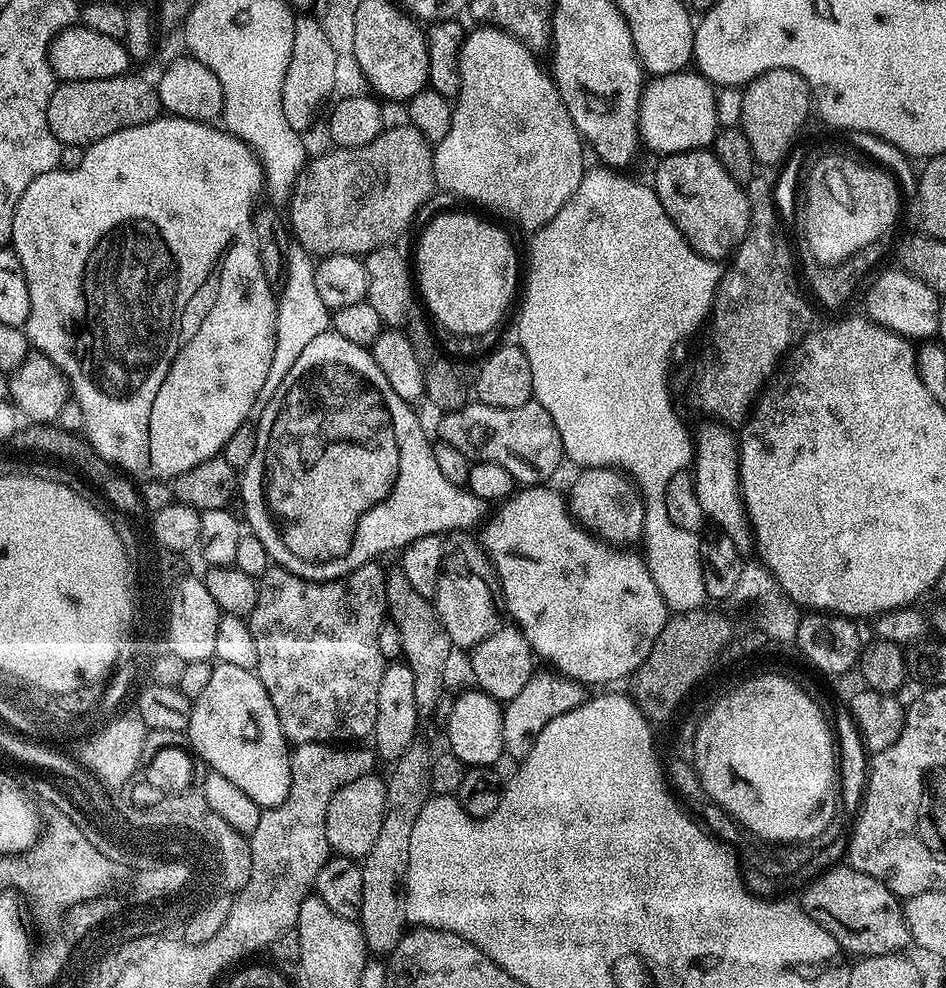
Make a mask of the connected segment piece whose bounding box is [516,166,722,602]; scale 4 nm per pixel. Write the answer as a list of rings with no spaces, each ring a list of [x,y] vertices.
[[[595,166],[596,168],[589,167],[584,173],[582,182],[578,182],[578,190],[571,196],[566,202],[566,206],[562,206],[562,210],[558,210],[558,214],[554,214],[554,218],[550,218],[548,224],[543,224],[542,227],[536,229],[535,232],[531,233],[530,240],[532,240],[532,245],[528,248],[528,285],[523,285],[522,296],[524,292],[524,301],[520,304],[520,317],[516,320],[516,332],[520,337],[518,337],[518,343],[526,354],[526,362],[530,362],[530,374],[532,375],[532,394],[535,403],[540,404],[546,410],[546,414],[550,414],[550,418],[554,418],[554,426],[558,426],[558,438],[562,438],[562,446],[564,447],[565,457],[569,461],[573,460],[574,463],[580,464],[581,469],[585,468],[610,468],[613,466],[619,466],[625,473],[630,474],[631,479],[634,481],[637,488],[640,489],[640,495],[644,497],[644,530],[642,533],[642,541],[644,540],[644,548],[642,547],[643,555],[648,561],[648,569],[650,574],[654,578],[654,582],[658,586],[658,590],[662,594],[664,600],[669,602],[675,602],[675,600],[701,600],[702,602],[708,600],[708,595],[706,594],[706,586],[702,582],[702,562],[700,561],[700,540],[698,536],[695,536],[692,532],[687,532],[684,528],[679,528],[674,521],[668,517],[668,504],[664,501],[664,495],[668,492],[668,483],[679,474],[680,471],[687,469],[691,465],[692,457],[694,455],[694,440],[688,432],[684,429],[684,424],[682,421],[676,417],[676,412],[672,409],[672,402],[666,396],[668,390],[668,359],[672,356],[672,351],[676,348],[676,343],[683,338],[687,332],[692,332],[696,327],[699,329],[701,325],[707,321],[711,311],[712,311],[712,298],[716,294],[716,287],[720,281],[720,273],[722,271],[721,265],[714,260],[707,260],[702,254],[698,254],[693,248],[689,246],[686,242],[686,238],[678,230],[678,226],[674,226],[674,222],[666,214],[666,210],[662,206],[662,202],[656,197],[655,187],[649,186],[648,188],[644,184],[639,184],[636,180],[630,180],[628,177],[624,176],[626,174],[621,174],[619,171],[613,170],[607,166]]]

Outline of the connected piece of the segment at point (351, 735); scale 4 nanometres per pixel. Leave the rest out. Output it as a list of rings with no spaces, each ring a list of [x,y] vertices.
[[[373,562],[362,566],[358,570],[354,570],[349,576],[342,576],[339,580],[307,580],[298,574],[294,574],[290,570],[281,568],[279,566],[269,566],[264,576],[259,577],[258,583],[260,589],[258,590],[258,602],[254,602],[254,610],[246,618],[250,626],[250,634],[254,634],[254,642],[258,649],[258,666],[254,670],[257,678],[262,682],[262,686],[266,686],[266,694],[270,694],[270,702],[274,702],[274,710],[278,714],[278,722],[284,731],[284,737],[288,739],[293,745],[309,744],[310,742],[318,742],[319,744],[330,744],[333,742],[360,742],[363,736],[371,737],[376,730],[376,719],[378,718],[378,685],[382,682],[382,674],[384,673],[386,662],[382,658],[382,650],[378,650],[378,630],[382,630],[382,626],[386,622],[386,613],[388,607],[386,606],[386,572],[385,569],[379,568],[379,563]]]

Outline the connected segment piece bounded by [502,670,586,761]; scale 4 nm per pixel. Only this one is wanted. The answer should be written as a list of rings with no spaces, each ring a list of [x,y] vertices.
[[[555,670],[543,671],[533,671],[530,682],[526,682],[526,686],[518,694],[518,698],[507,701],[503,705],[504,721],[502,722],[502,742],[504,743],[504,751],[518,761],[523,760],[526,754],[530,754],[530,746],[534,746],[538,734],[542,734],[542,730],[546,726],[550,726],[550,722],[554,722],[554,718],[558,718],[562,714],[574,710],[578,705],[584,703],[586,699],[586,693],[584,693],[586,692],[585,685],[579,684],[577,680],[571,680],[568,676],[562,676]]]

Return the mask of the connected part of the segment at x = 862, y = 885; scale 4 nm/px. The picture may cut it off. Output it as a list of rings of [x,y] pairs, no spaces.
[[[847,866],[830,868],[820,873],[803,889],[804,913],[822,930],[826,930],[840,943],[845,953],[856,958],[903,953],[909,947],[908,923],[901,901],[878,878],[862,874]]]

